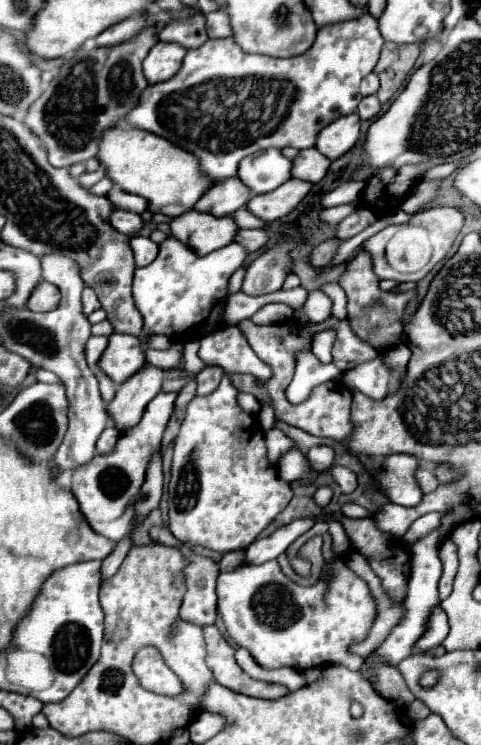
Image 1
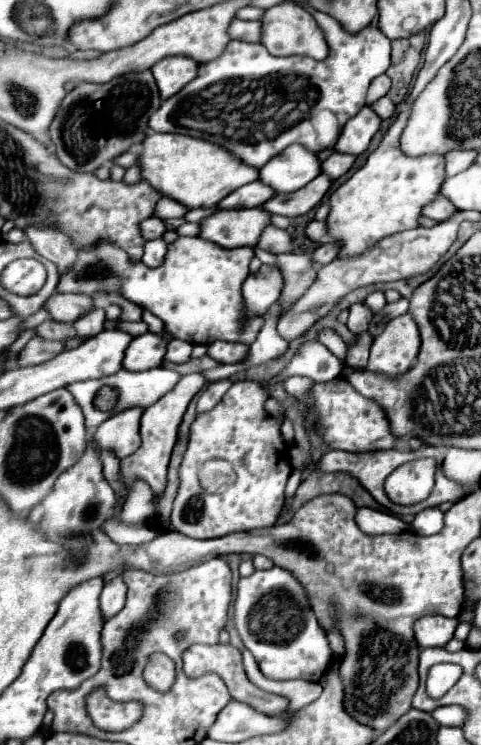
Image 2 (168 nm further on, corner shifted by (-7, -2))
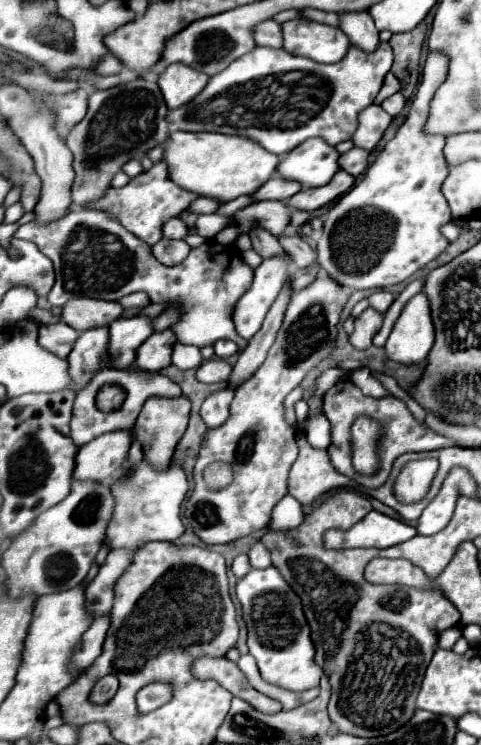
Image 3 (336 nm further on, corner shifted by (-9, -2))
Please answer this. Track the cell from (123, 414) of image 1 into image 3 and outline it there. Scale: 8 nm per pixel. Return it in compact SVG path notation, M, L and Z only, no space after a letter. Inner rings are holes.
M128 430L116 434L102 434L96 442L88 442L76 452L72 478L80 482L108 482L108 478L122 466L128 456L132 436Z

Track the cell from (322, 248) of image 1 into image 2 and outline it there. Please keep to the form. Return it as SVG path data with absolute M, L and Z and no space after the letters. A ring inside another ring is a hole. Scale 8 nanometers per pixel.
M278 254L278 268L284 276L284 290L280 300L286 312L310 288L318 272L312 266L310 254Z

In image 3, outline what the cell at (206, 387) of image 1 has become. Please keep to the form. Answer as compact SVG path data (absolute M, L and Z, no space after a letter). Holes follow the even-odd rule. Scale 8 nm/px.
M224 388L204 400L200 414L210 428L218 428L228 420L228 416L230 416L228 408L230 408L232 398L234 398L234 392L230 388Z

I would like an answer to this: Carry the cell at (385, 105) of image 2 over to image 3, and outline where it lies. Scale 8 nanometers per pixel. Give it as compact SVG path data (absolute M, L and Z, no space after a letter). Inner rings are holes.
M396 92L392 98L386 98L386 100L382 102L382 108L384 108L390 116L396 116L396 114L402 112L404 104L406 104L406 98L404 98L400 92Z

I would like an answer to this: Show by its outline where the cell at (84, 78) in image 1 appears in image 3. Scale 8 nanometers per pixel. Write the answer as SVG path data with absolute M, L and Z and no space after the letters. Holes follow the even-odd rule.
M136 78L110 90L96 90L88 100L88 114L66 136L66 146L74 156L72 168L76 174L70 210L80 210L82 206L102 198L110 188L114 174L120 172L128 160L142 158L154 146L166 142L170 132L166 114L168 106L162 92L150 78Z

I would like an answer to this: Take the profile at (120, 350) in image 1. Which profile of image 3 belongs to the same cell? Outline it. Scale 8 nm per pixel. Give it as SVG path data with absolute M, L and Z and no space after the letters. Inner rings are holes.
M168 328L162 332L154 332L138 350L136 364L148 372L160 372L172 364L172 350L178 342L176 334Z

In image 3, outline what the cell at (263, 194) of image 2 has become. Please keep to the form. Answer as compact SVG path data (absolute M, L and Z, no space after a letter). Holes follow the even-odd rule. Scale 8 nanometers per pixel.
M276 176L276 178L268 180L260 190L256 190L254 200L288 200L300 190L302 190L300 182Z

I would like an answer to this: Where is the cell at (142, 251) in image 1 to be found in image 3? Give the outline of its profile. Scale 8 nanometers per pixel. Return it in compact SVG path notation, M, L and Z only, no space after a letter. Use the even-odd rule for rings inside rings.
M162 238L158 244L152 246L152 254L164 266L176 266L176 264L180 264L188 256L188 252L190 252L190 246L184 240Z

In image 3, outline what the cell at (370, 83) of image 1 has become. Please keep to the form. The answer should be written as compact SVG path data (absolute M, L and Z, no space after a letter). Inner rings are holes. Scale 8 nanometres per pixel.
M388 72L386 78L384 78L384 86L378 92L378 96L376 96L376 104L382 104L386 98L390 98L392 94L396 94L398 90L400 90L400 80L392 72Z

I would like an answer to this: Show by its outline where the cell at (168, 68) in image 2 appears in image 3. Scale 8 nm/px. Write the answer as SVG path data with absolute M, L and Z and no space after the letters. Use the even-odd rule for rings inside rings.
M172 64L158 76L158 86L170 110L176 110L196 98L208 84L208 76L192 70L190 66Z

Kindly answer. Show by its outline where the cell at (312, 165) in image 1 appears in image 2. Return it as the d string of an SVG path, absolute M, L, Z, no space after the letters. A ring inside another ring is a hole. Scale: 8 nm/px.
M334 152L332 156L328 156L324 162L322 162L322 166L320 166L320 170L322 170L322 174L326 174L330 180L336 180L336 178L340 178L342 174L346 174L350 168L352 168L352 164L354 164L354 156L346 156L346 154L338 154L338 152Z

